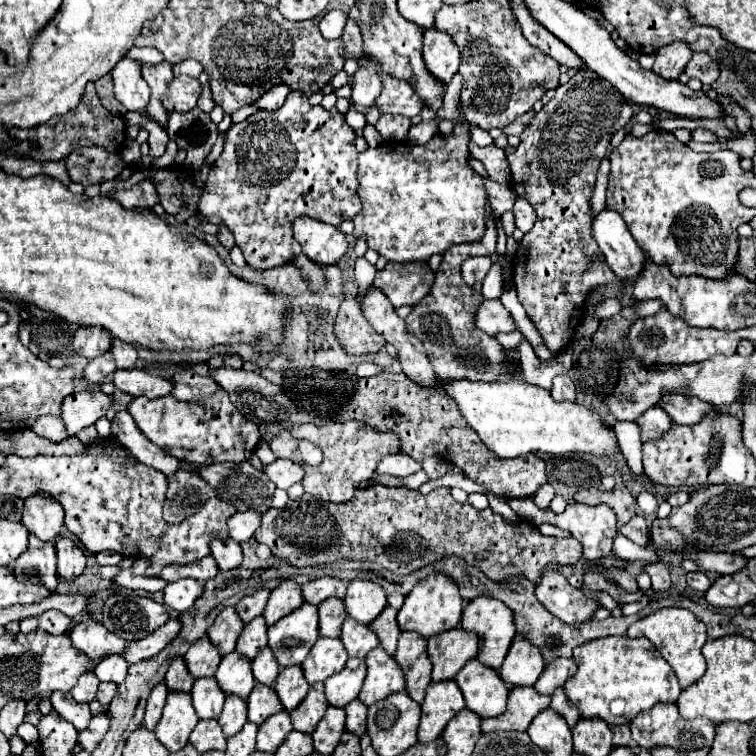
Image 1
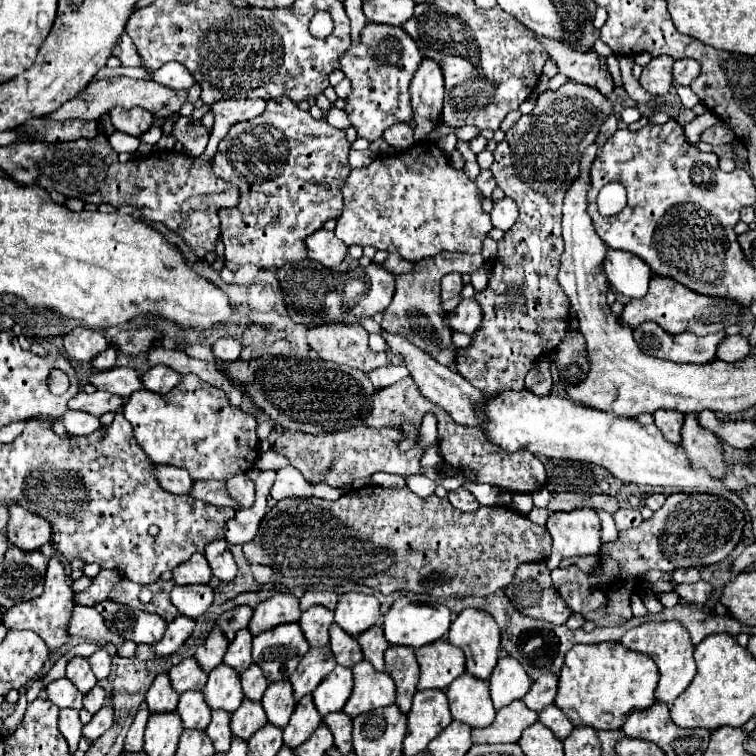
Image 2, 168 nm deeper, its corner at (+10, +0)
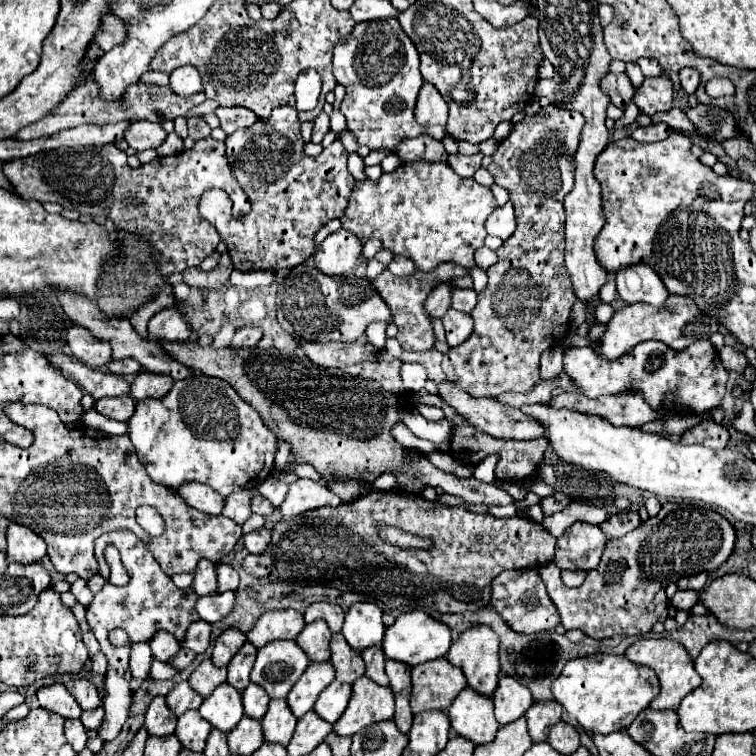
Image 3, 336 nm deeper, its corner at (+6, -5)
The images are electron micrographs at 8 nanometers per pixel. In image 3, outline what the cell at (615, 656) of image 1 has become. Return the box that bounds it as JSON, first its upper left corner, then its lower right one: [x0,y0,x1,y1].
[552,653,660,735]

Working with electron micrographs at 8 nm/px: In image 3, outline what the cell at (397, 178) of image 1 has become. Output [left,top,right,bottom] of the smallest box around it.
[340,163,498,273]

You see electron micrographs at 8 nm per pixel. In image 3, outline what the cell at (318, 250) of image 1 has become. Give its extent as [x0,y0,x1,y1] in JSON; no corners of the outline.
[314,229,362,275]

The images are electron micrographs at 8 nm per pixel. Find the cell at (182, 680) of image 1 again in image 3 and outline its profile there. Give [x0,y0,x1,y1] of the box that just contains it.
[144,697,176,737]

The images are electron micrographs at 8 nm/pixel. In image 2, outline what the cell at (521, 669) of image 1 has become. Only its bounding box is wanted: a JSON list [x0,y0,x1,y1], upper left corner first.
[490,654,530,710]

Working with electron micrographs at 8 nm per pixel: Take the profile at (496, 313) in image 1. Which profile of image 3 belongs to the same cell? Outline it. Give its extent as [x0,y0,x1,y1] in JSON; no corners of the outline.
[442,309,472,347]

